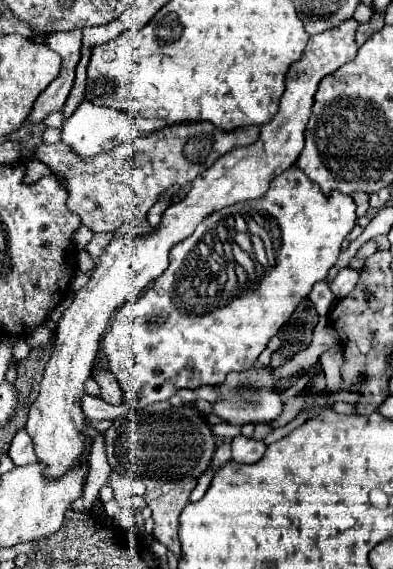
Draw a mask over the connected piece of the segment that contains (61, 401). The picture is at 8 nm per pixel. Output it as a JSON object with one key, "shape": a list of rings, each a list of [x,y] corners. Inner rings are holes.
{"shape":[[[349,18],[333,30],[311,36],[305,54],[301,56],[301,60],[293,62],[293,68],[289,68],[285,76],[285,94],[281,96],[279,112],[273,116],[271,122],[261,126],[261,138],[251,146],[231,150],[229,154],[221,156],[209,170],[205,170],[205,174],[197,176],[187,196],[165,210],[157,230],[135,238],[115,236],[109,242],[103,256],[97,260],[93,276],[89,278],[85,288],[75,294],[73,304],[63,312],[57,324],[55,348],[45,366],[39,396],[29,408],[25,430],[35,444],[39,462],[47,466],[49,478],[59,478],[65,470],[75,466],[85,452],[85,416],[81,412],[81,398],[85,396],[85,380],[91,376],[99,340],[113,312],[125,302],[137,298],[147,288],[147,284],[157,278],[157,274],[163,274],[169,264],[167,256],[171,246],[193,234],[197,224],[207,214],[225,206],[233,206],[237,202],[261,198],[267,192],[271,178],[285,172],[297,162],[297,154],[301,154],[305,146],[305,122],[309,122],[317,86],[327,74],[333,74],[357,54],[357,28],[359,22],[355,18]]]}

